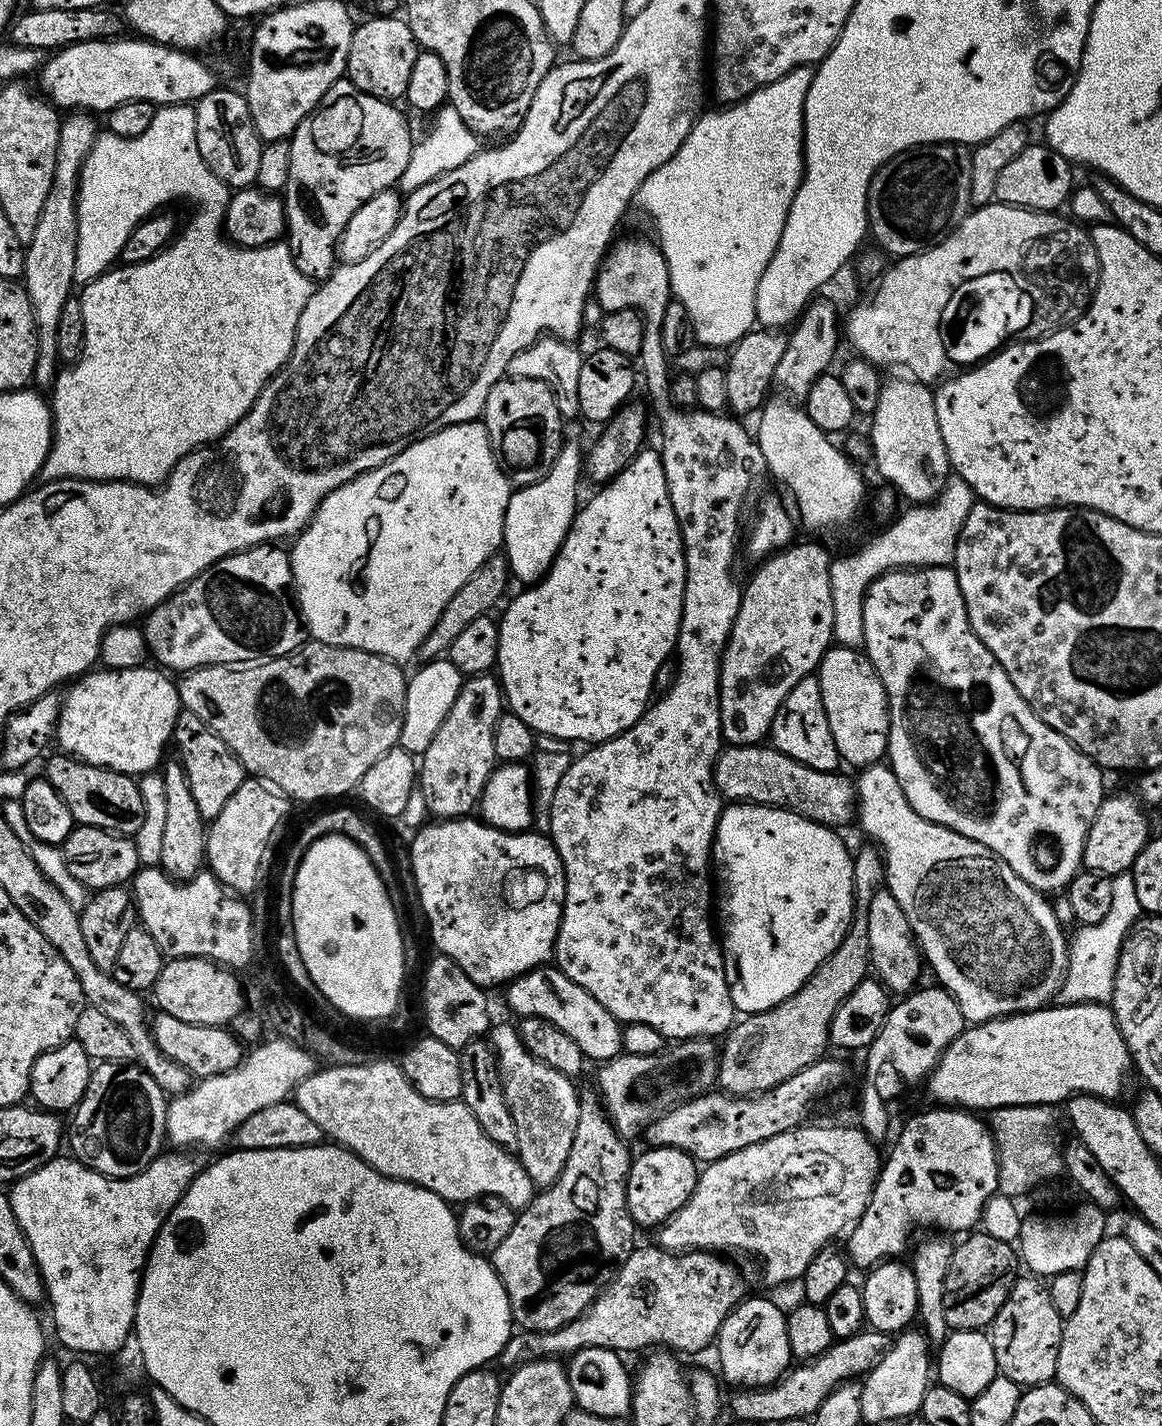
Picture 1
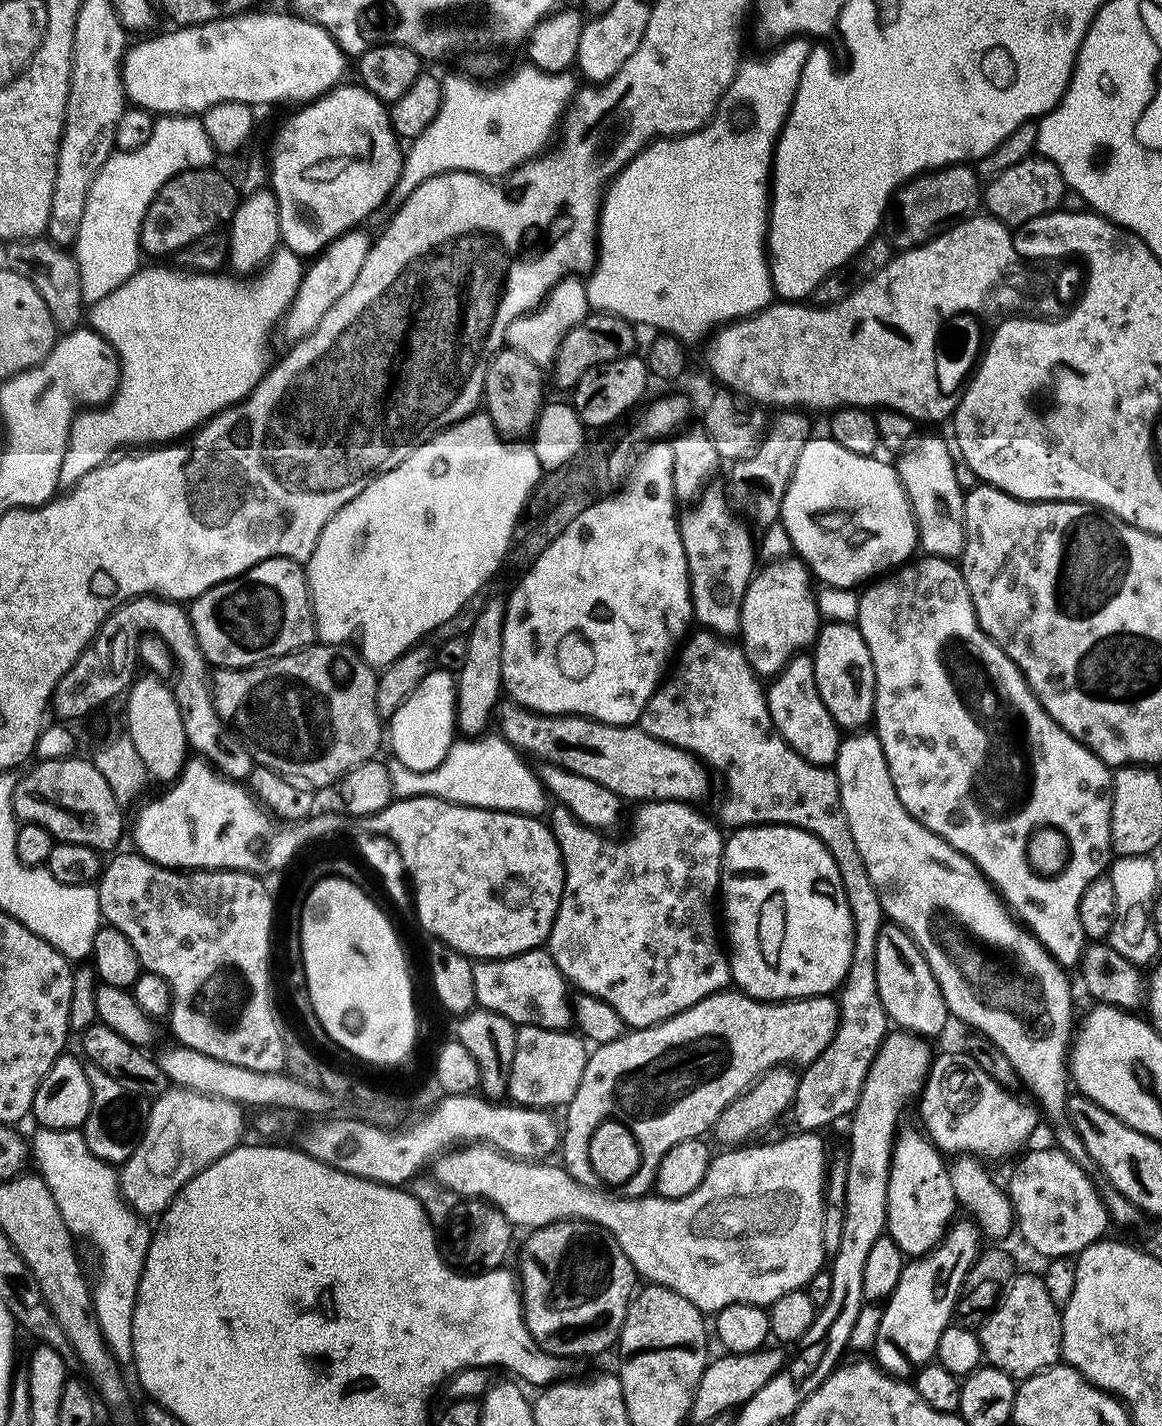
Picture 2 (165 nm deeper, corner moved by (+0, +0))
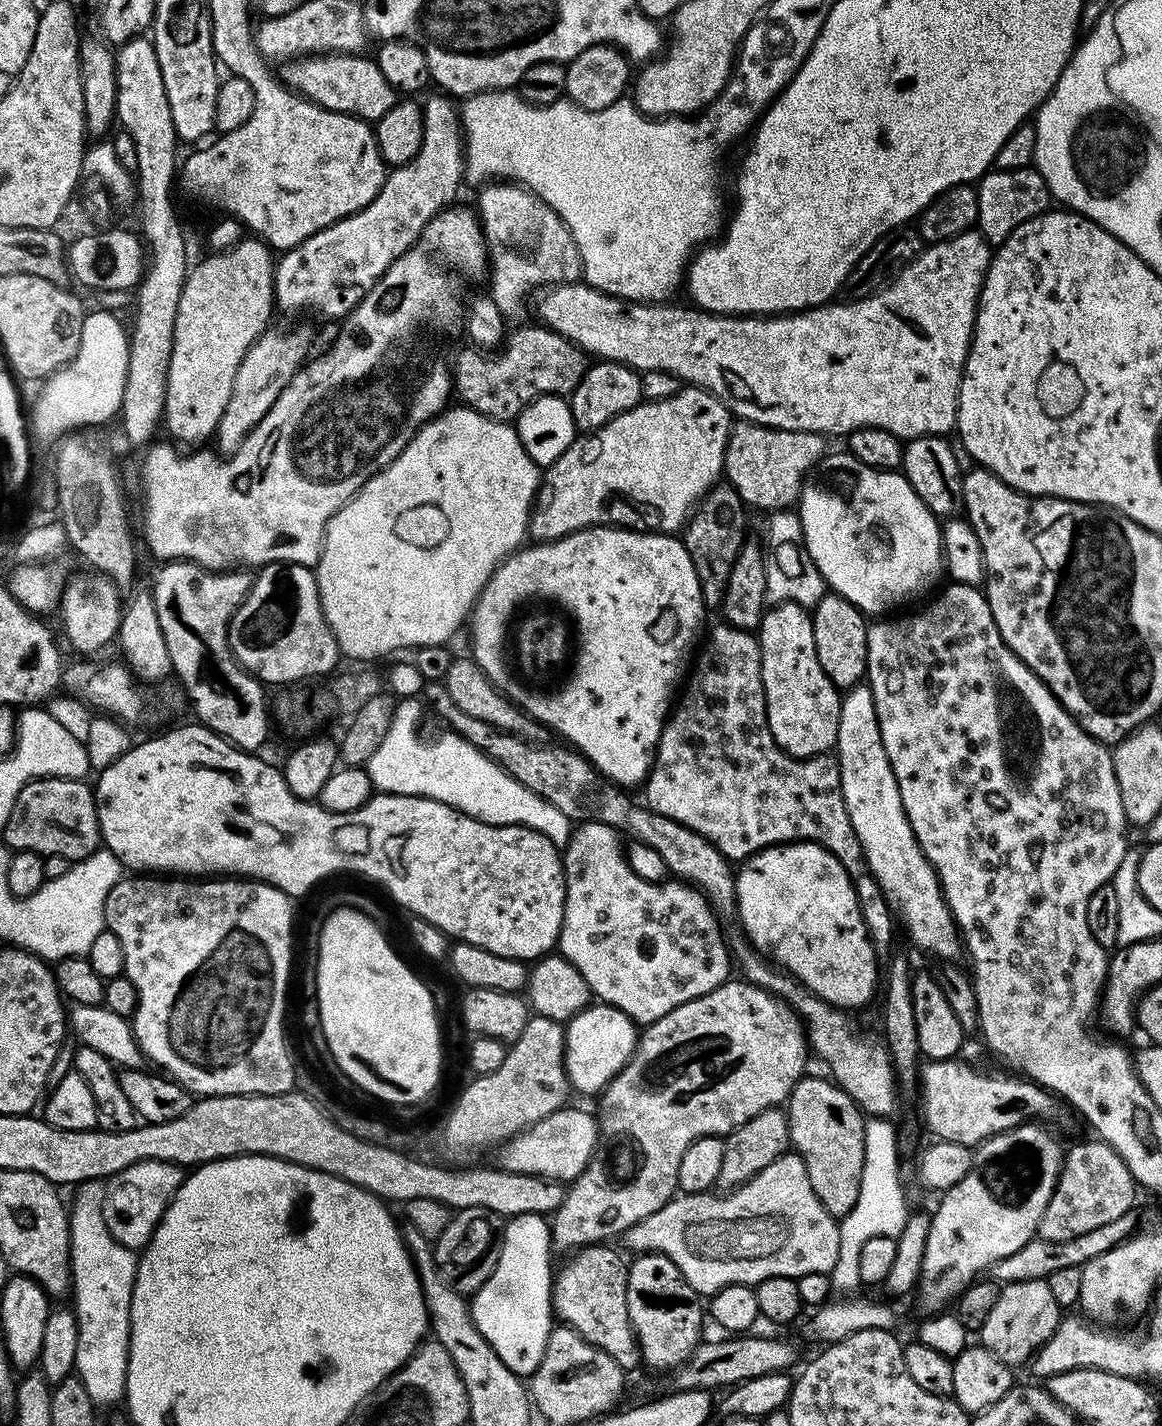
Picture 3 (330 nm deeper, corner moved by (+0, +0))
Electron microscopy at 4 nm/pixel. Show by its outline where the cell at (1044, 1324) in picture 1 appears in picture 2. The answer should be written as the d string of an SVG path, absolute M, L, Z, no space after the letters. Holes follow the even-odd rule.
M1023 1272L1012 1277L995 1308L983 1317L984 1325L978 1328L983 1359L1017 1382L1045 1372L1062 1360L1062 1308L1050 1298L1043 1275Z

